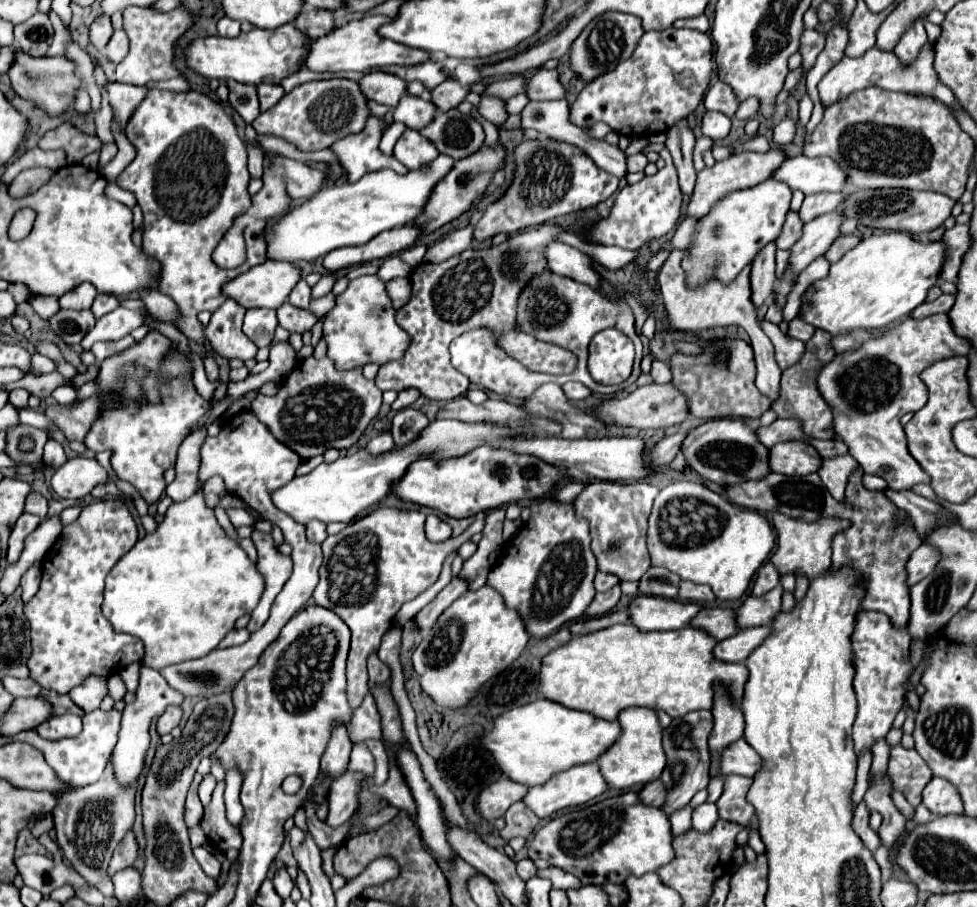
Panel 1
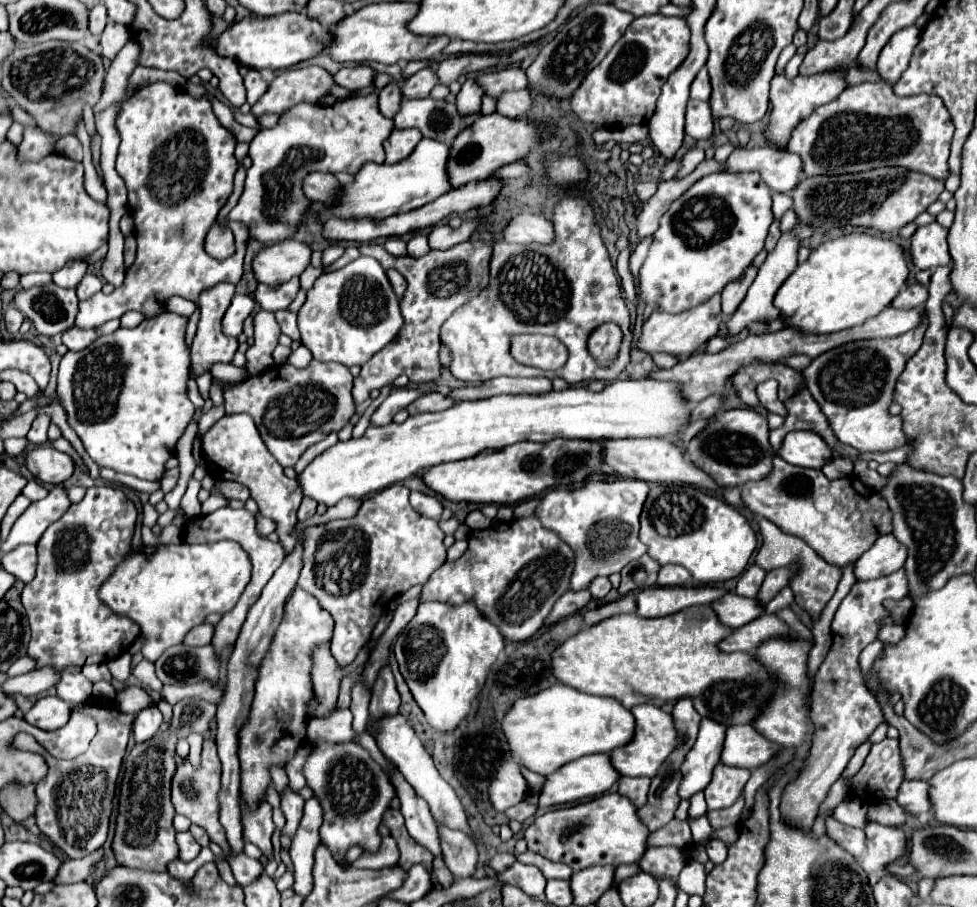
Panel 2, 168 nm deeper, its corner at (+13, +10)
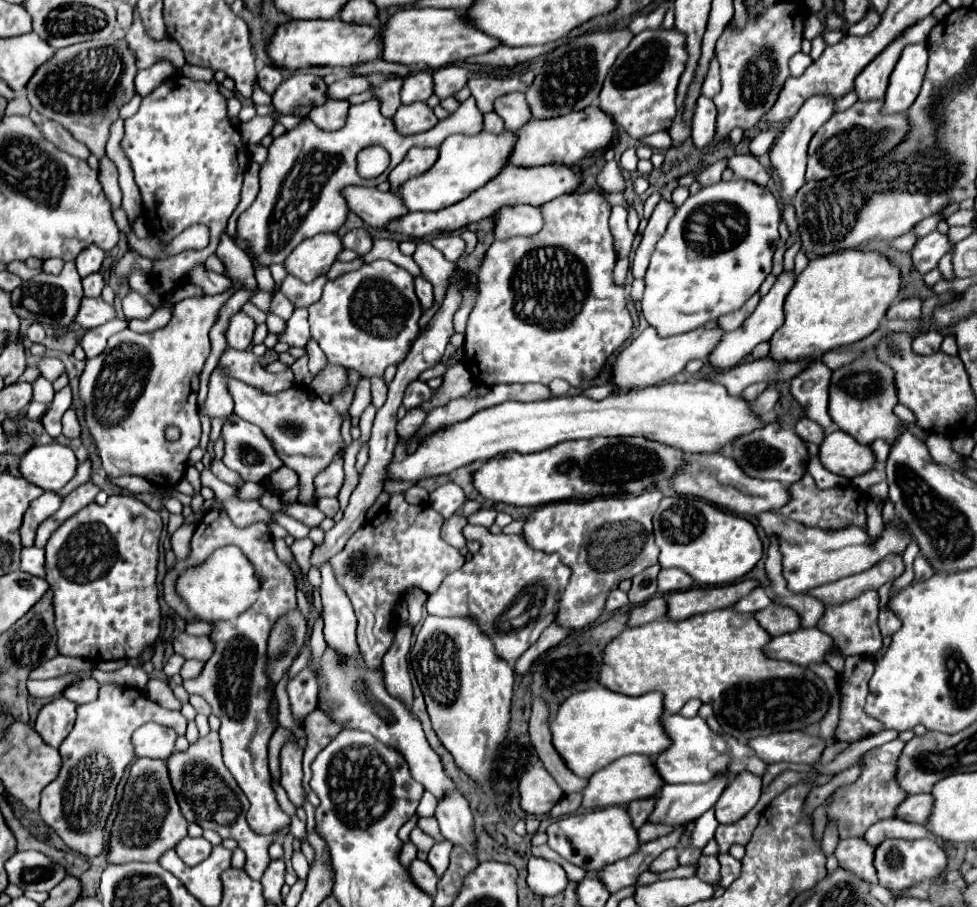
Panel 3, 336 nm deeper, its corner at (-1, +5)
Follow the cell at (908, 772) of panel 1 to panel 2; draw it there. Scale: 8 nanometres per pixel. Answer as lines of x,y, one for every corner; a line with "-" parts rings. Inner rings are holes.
882,740
872,746
864,766
852,780
854,794
862,798
896,798
904,782
904,764
898,740

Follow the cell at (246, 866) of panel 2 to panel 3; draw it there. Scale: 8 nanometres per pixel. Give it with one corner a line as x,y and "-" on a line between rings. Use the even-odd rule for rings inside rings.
210,731
206,737
200,737
196,743
192,743
186,751
174,751
166,759
166,767
168,767
170,783
174,787
180,811
186,817
186,821
196,823
202,829
212,829
222,839
234,839
238,847
246,853
244,871
258,881
270,863
268,847
276,841
276,835
288,835
290,827
284,827
282,831
270,833
270,835
258,835
250,829
250,825
246,823
246,811
250,803
222,761
218,733

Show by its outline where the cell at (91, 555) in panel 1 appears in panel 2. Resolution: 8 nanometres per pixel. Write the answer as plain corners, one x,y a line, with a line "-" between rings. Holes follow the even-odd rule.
92,486
86,490
86,496
78,504
72,504
66,514
42,534
38,542
36,578
28,582
20,594
32,632
26,654
36,662
36,670
50,666
54,672
60,674
72,666
82,668
86,664
104,664
126,652
138,638
138,624
130,622
128,618
118,618
116,614
110,614
110,610
102,606
96,596
102,580
108,578
114,566
128,554
136,516
136,506
126,498
120,488

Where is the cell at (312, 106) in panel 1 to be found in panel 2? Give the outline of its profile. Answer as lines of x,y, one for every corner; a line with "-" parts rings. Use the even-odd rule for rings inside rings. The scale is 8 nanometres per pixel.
308,66
300,70
280,72
266,94
254,104
252,114
258,118
262,114
284,114
290,106
300,102
318,104
322,98
330,96
334,78
328,70
320,66

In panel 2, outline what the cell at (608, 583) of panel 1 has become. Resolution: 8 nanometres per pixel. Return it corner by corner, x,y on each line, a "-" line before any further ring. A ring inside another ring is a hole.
598,576
598,578
594,578
592,582
590,582
590,586
588,586
588,590
592,592
592,598
604,598
608,592
610,592
610,580
606,578
606,576

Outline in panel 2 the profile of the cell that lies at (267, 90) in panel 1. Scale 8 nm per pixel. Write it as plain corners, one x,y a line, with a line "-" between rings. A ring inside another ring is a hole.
250,68
246,74
244,74
244,86
248,90
248,104
256,104
258,98
268,90
268,82
262,78
262,74
254,68

